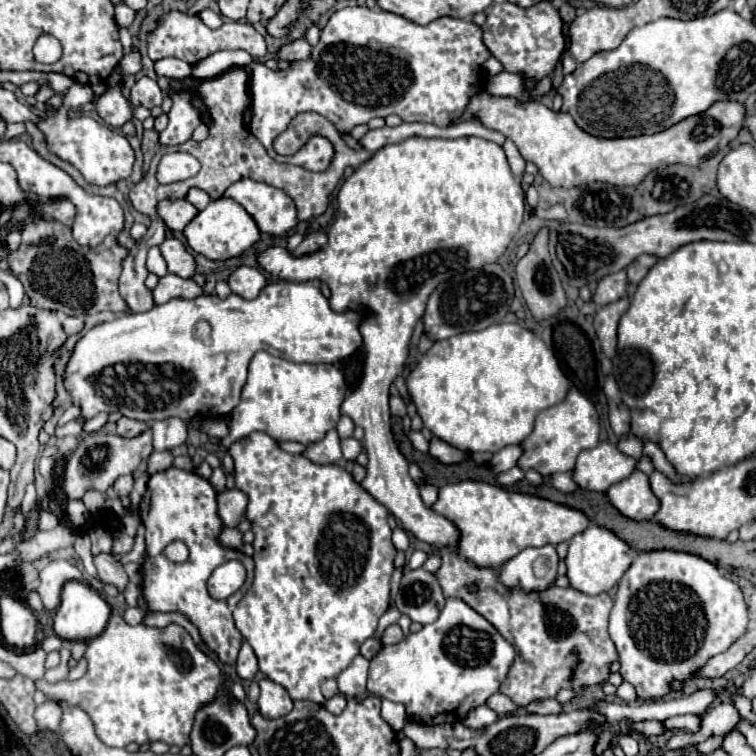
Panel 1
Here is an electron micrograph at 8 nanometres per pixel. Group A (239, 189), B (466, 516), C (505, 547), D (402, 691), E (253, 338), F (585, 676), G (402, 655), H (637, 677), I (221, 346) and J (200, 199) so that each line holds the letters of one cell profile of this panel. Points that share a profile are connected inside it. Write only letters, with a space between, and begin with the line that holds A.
A
B C
D G
E I
F
H
J

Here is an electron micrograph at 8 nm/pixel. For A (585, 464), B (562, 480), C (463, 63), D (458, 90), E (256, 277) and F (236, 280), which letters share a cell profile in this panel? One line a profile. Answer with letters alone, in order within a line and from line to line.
A
B
C D
E F

